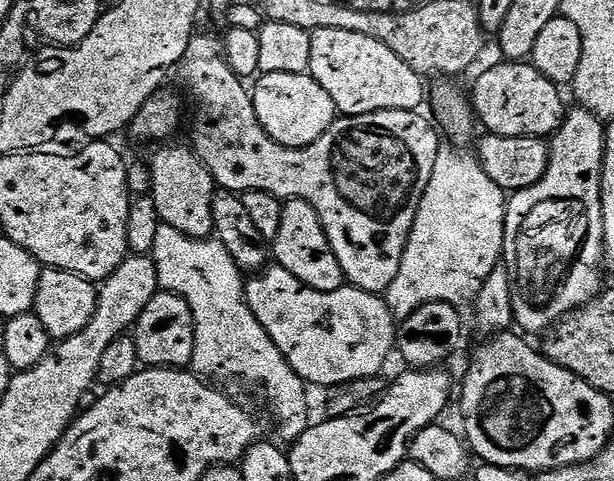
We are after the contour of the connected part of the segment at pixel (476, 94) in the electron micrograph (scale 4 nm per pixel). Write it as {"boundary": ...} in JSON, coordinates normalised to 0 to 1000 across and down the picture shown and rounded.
{"boundary":[[[821,125],[816,137],[801,137],[775,170],[765,193],[765,210],[780,260],[796,279],[811,283],[863,283],[865,287],[891,289],[906,277],[922,243],[922,218],[912,198],[914,181],[896,168],[873,139],[853,125]]]}

